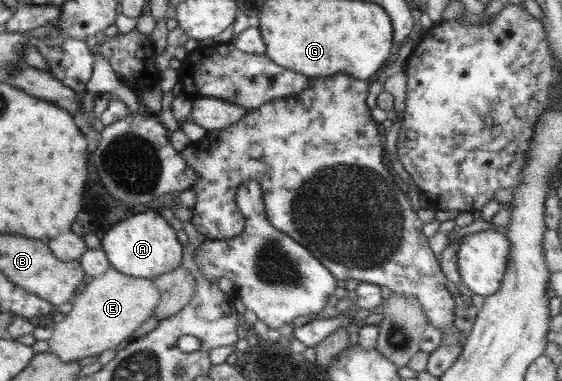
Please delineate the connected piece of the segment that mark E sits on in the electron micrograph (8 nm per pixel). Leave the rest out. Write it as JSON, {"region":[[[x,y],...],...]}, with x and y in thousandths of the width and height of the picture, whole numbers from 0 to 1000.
{"region":[[[198,701],[132,777],[128,814],[96,853],[93,882],[85,890],[85,921],[103,934],[107,948],[128,953],[149,937],[178,932],[189,916],[205,916],[270,829],[281,793],[285,769],[270,735],[228,727]]]}

